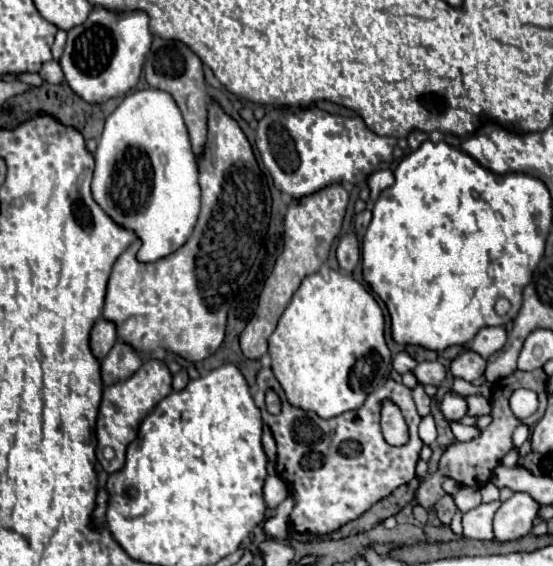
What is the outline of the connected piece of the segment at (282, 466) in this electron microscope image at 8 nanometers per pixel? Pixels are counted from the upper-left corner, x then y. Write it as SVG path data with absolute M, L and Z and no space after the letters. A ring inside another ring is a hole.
M260 369L258 391L254 395L258 409L262 411L262 421L272 429L278 445L276 469L282 481L294 489L296 505L290 515L290 525L298 533L326 535L352 519L358 519L374 503L388 497L394 489L408 483L414 477L414 467L418 463L418 453L422 441L418 437L420 415L412 401L412 391L388 379L380 389L372 391L360 409L342 413L340 417L322 419L312 411L296 409L288 403L278 379L272 369ZM274 389L282 399L280 415L270 415L264 405L264 393ZM382 399L392 399L408 423L408 443L402 447L392 447L384 441L380 431L380 405Z

